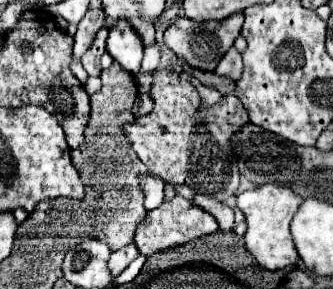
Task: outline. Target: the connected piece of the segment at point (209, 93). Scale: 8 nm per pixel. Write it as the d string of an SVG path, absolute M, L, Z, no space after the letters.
M191 78L191 81L202 96L202 107L208 107L220 101L222 95L216 88L205 86L196 78Z

